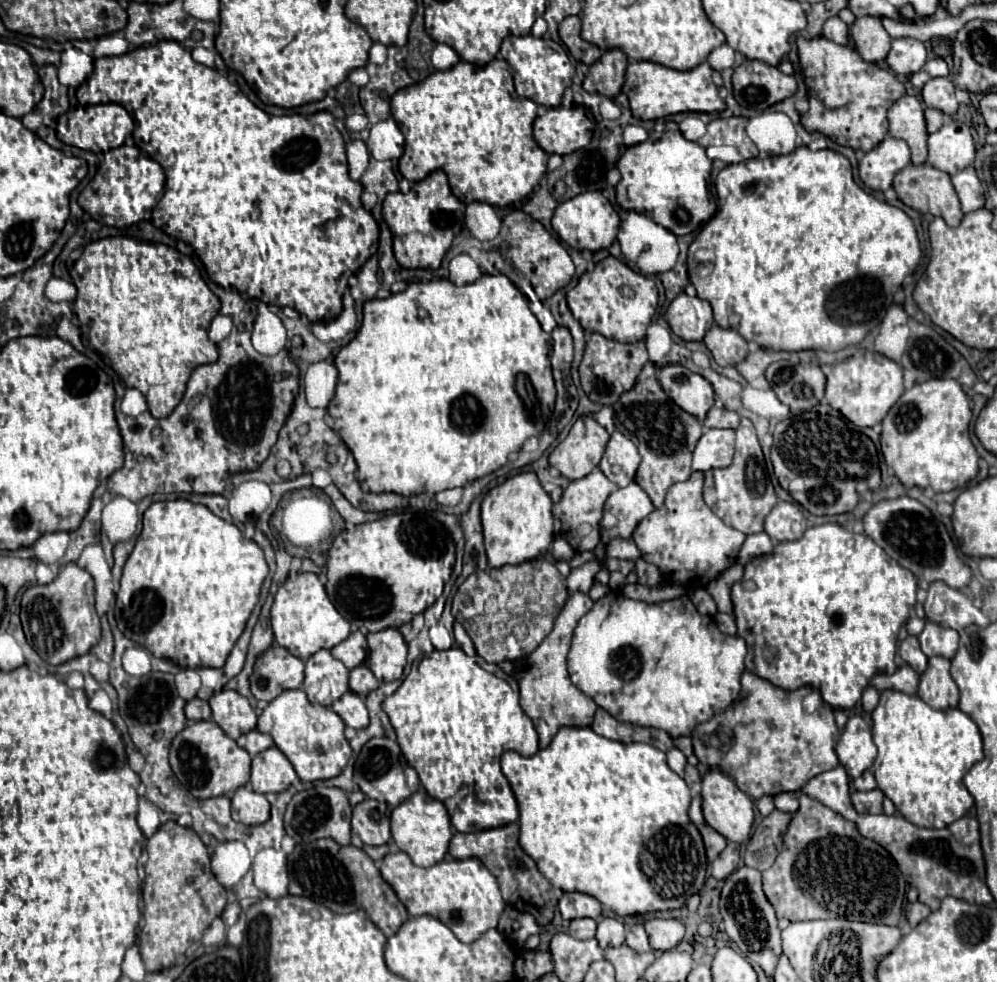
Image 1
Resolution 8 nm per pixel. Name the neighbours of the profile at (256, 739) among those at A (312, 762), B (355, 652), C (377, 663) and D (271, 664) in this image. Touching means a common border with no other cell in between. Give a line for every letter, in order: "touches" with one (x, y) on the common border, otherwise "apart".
A: touches (267, 733)
B: apart
C: apart
D: apart

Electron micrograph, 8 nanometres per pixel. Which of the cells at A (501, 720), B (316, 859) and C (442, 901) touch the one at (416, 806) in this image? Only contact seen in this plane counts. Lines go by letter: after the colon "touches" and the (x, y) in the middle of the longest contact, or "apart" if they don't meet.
A: touches (442, 804)
B: apart
C: touches (417, 864)

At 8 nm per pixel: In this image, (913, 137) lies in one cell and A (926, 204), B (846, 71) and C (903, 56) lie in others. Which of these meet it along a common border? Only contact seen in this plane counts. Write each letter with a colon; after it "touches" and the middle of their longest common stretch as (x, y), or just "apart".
A: touches (917, 164)
B: touches (889, 108)
C: apart

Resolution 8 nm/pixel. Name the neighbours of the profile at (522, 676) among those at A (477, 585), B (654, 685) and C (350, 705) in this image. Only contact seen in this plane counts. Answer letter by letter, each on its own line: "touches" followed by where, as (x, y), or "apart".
A: touches (548, 633)
B: touches (567, 666)
C: apart

